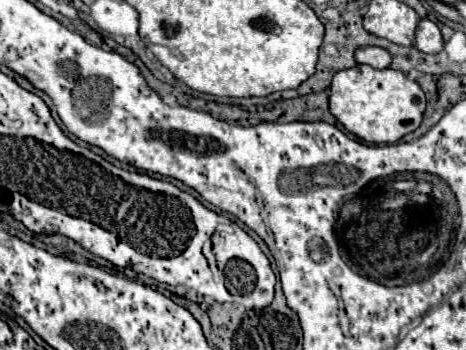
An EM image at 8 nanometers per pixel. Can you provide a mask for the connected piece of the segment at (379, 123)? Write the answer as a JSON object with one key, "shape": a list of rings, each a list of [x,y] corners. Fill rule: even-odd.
{"shape":[[[353,66],[341,70],[333,76],[329,90],[329,112],[347,132],[367,144],[393,144],[417,130],[427,104],[419,84],[393,68],[375,70],[371,66]]]}

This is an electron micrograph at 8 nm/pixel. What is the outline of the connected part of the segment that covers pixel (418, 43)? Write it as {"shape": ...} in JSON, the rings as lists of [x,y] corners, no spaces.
{"shape":[[[427,18],[419,20],[415,30],[415,48],[419,48],[425,54],[437,54],[443,50],[443,36],[435,22]]]}

